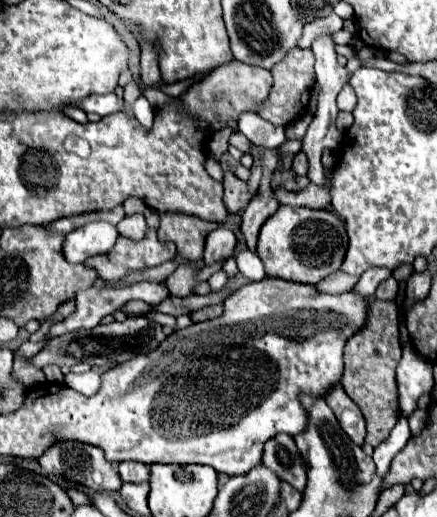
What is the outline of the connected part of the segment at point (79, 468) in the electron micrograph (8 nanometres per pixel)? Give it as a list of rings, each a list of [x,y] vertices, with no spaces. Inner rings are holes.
[[[58,442],[52,448],[48,448],[38,462],[40,462],[40,466],[48,474],[64,476],[68,482],[82,484],[82,486],[92,488],[92,490],[108,490],[108,492],[112,492],[112,490],[120,490],[120,486],[122,486],[122,480],[118,476],[116,466],[110,464],[104,458],[104,452],[100,448],[90,446],[90,444],[82,444],[82,442]]]

